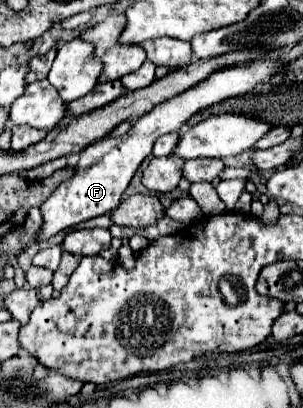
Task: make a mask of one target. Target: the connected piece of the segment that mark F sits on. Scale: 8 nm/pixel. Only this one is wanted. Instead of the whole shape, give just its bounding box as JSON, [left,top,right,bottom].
[37,57,285,241]

